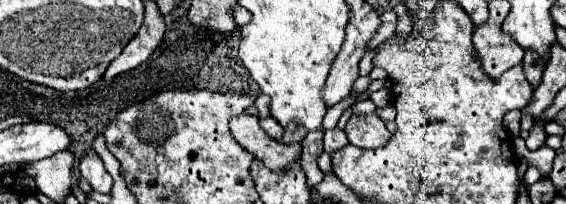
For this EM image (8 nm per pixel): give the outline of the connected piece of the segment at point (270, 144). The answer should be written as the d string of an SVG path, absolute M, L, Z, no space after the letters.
M241 113L229 121L231 133L239 145L261 159L271 171L283 175L289 167L301 159L301 145L283 145L273 141L257 123L257 117Z

